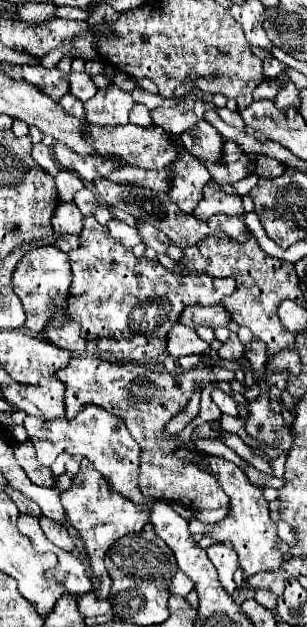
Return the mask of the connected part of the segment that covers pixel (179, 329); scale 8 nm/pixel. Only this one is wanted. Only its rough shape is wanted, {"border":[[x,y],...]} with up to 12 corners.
{"border":[[182,324],[170,330],[168,354],[206,354],[208,342]]}

